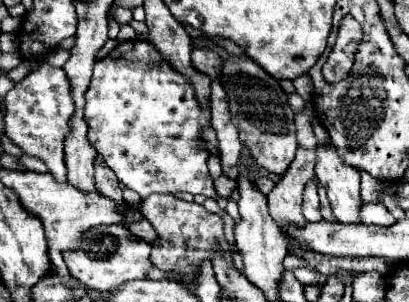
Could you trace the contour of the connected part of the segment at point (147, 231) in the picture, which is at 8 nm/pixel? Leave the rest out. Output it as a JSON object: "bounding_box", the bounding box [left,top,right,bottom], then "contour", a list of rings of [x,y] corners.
{"bounding_box":[127,220,157,242],"contour":[[[141,220],[141,222],[133,222],[133,224],[127,224],[127,228],[137,234],[137,238],[143,238],[145,242],[153,242],[157,238],[153,226],[147,222],[147,220]]]}

